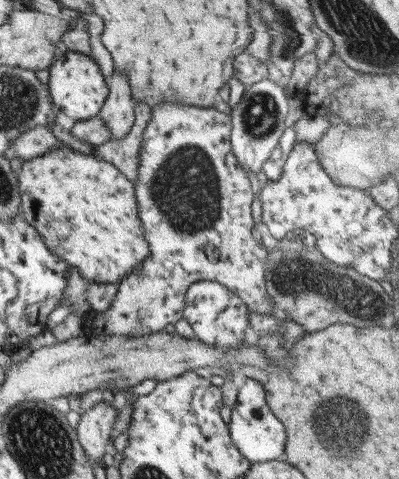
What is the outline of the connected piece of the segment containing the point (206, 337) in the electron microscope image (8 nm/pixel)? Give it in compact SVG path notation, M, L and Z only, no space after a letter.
M200 281L189 286L185 294L182 316L191 326L195 338L203 344L215 346L226 353L244 343L244 328L248 326L248 307L224 286L210 281Z

